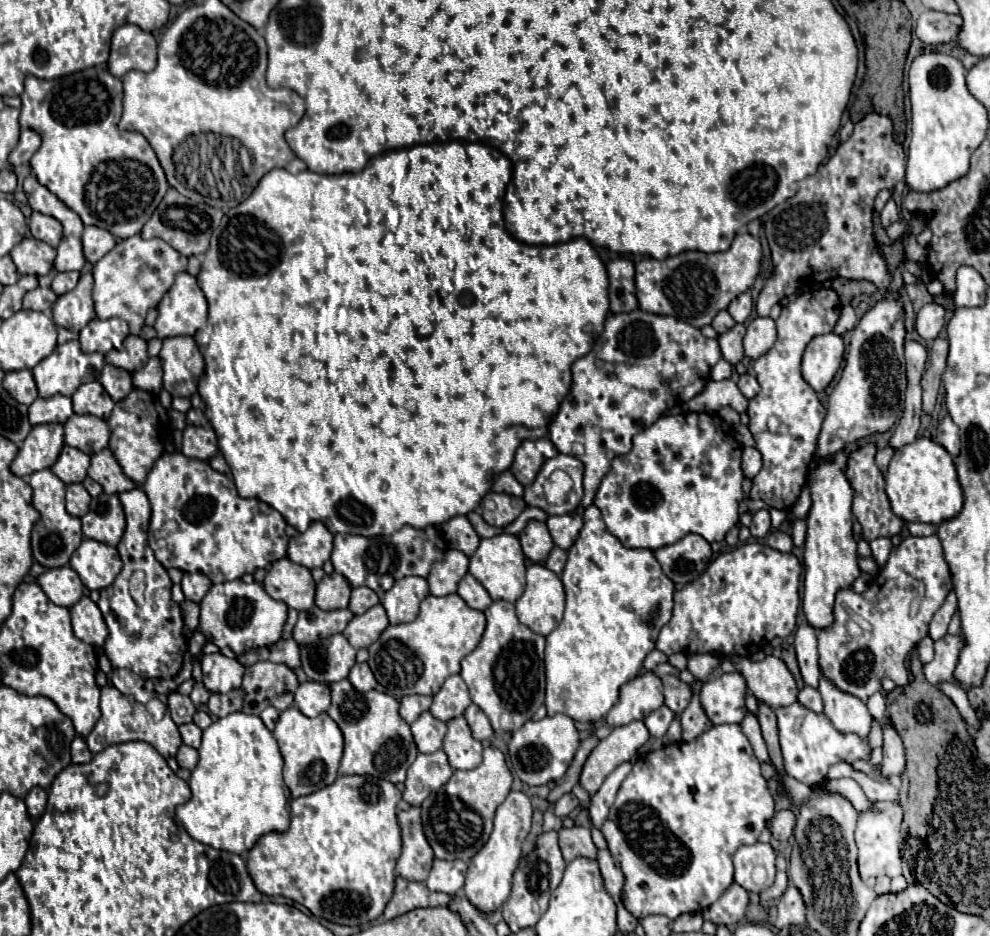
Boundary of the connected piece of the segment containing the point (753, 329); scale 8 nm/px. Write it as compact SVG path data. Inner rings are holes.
M755 317L747 325L747 333L743 339L743 349L749 359L759 359L765 355L777 339L775 331L775 321L771 317Z

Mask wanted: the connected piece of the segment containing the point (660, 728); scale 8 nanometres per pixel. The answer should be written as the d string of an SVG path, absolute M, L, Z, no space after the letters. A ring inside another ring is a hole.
M661 705L659 709L651 711L645 717L645 725L647 725L647 729L649 729L649 733L653 737L663 737L665 731L667 731L667 727L669 727L669 723L673 721L673 717L675 717L675 713L667 705Z

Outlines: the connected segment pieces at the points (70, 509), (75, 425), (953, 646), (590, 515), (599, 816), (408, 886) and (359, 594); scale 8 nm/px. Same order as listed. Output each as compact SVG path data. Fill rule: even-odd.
M81 483L67 485L67 513L69 515L81 519L85 511L89 511L89 503L91 503L91 495L85 491Z
M73 413L65 421L65 443L69 447L81 449L87 455L93 455L109 445L109 425L105 419L97 419L95 415L77 415Z
M945 635L943 639L935 641L935 659L925 665L925 677L927 677L929 683L933 683L933 685L939 685L941 681L955 683L953 671L955 671L955 663L957 663L957 657L959 657L961 647L963 647L963 639L959 635Z
M589 505L583 515L583 529L569 549L569 557L561 575L567 607L565 617L557 625L555 631L547 635L545 647L545 675L547 675L547 695L545 707L547 715L569 715L573 721L597 723L601 721L609 709L617 703L619 687L631 681L647 657L649 651L655 649L657 635L665 623L671 619L673 611L673 581L661 571L661 565L653 557L649 549L627 549L613 537L603 521L601 513L595 505Z
M625 761L621 763L607 779L605 783L599 787L599 791L591 797L591 805L589 805L589 815L591 815L591 821L595 827L601 827L603 821L607 819L607 813L609 813L609 807L613 805L613 799L617 795L617 787L621 787L623 779L627 777L627 773L631 771L633 763L631 761Z
M397 877L395 893L391 901L387 903L383 917L385 919L395 919L407 911L419 909L419 907L443 907L451 901L451 895L447 893L431 893L425 883L415 883L415 881L405 881Z
M357 587L353 589L351 593L351 601L349 601L349 609L355 613L355 615L361 615L365 613L369 607L377 605L379 603L379 597L373 589L369 587Z

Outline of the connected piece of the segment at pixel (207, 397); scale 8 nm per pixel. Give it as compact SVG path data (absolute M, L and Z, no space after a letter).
M469 141L427 143L427 145L415 145L415 147L407 147L407 149L387 151L387 153L373 157L363 171L345 173L345 175L313 173L297 157L285 169L269 171L261 179L261 183L255 187L255 191L249 195L249 199L245 203L237 205L235 209L231 209L223 217L219 229L211 237L211 247L207 249L203 263L201 263L201 271L197 275L199 287L207 297L209 309L207 323L194 335L203 359L205 359L205 375L199 381L199 395L207 405L207 417L217 433L219 451L223 453L223 457L227 459L227 463L231 467L239 495L265 501L267 505L277 509L285 517L285 521L289 525L293 525L297 531L305 531L311 521L323 521L331 533L355 533L355 535L363 535L363 537L393 535L403 525L411 525L415 529L421 529L427 525L441 525L455 515L467 515L469 511L475 511L479 507L481 499L485 497L485 493L491 489L493 479L511 467L517 447L525 439L539 439L541 435L547 435L549 423L551 423L553 415L557 415L561 399L565 399L565 395L569 393L569 387L571 387L571 361L587 355L593 347L595 335L601 335L603 323L605 323L605 317L609 311L609 297L607 297L609 279L607 279L605 265L601 263L593 245L585 237L577 237L577 239L571 239L571 241L559 243L559 245L525 245L525 243L509 237L505 231L505 225L503 225L503 193L511 179L511 161L501 151L499 151L499 157L495 157L493 151L483 143L469 143Z

